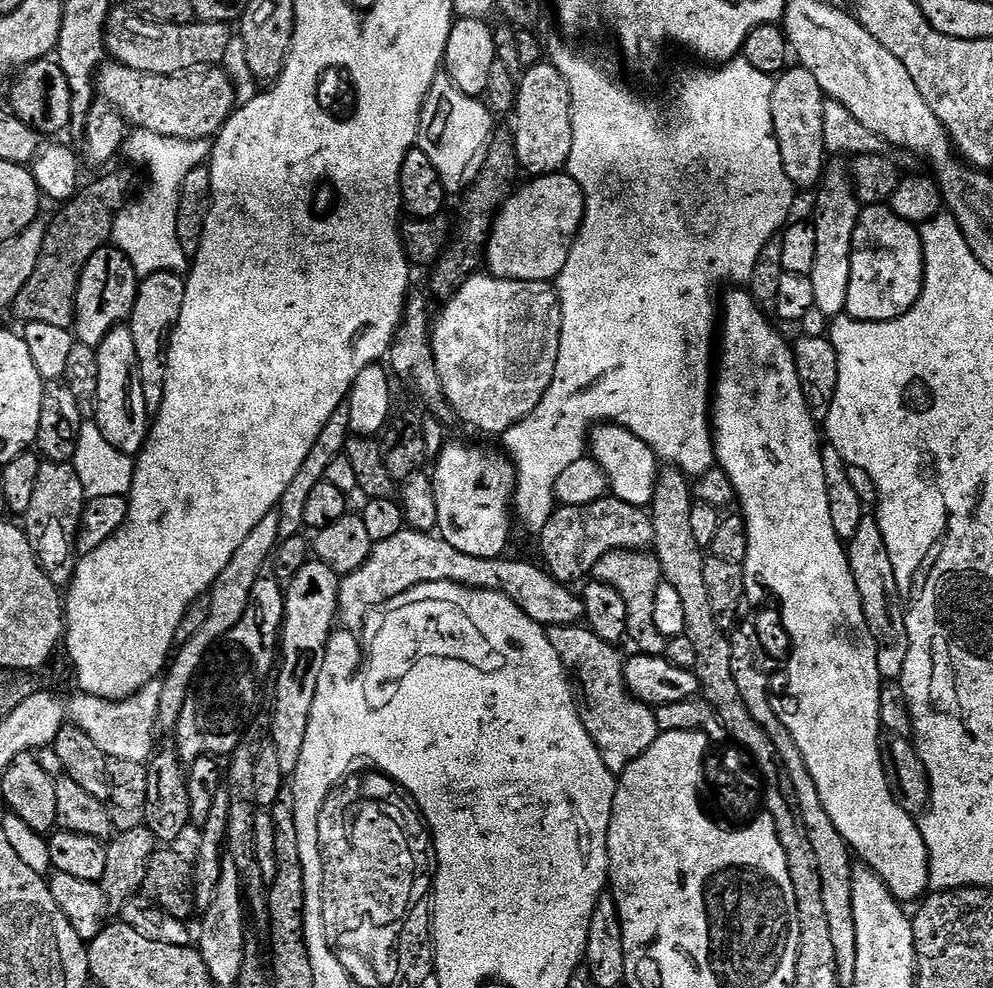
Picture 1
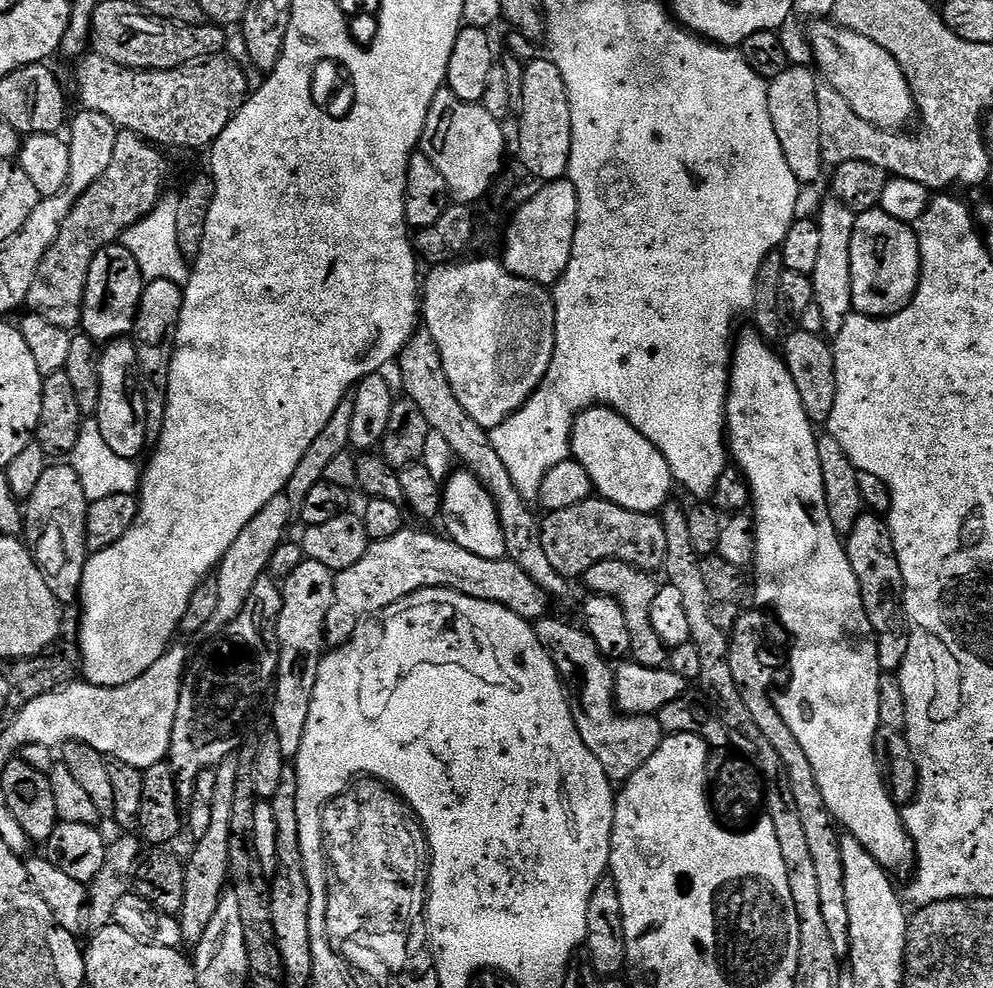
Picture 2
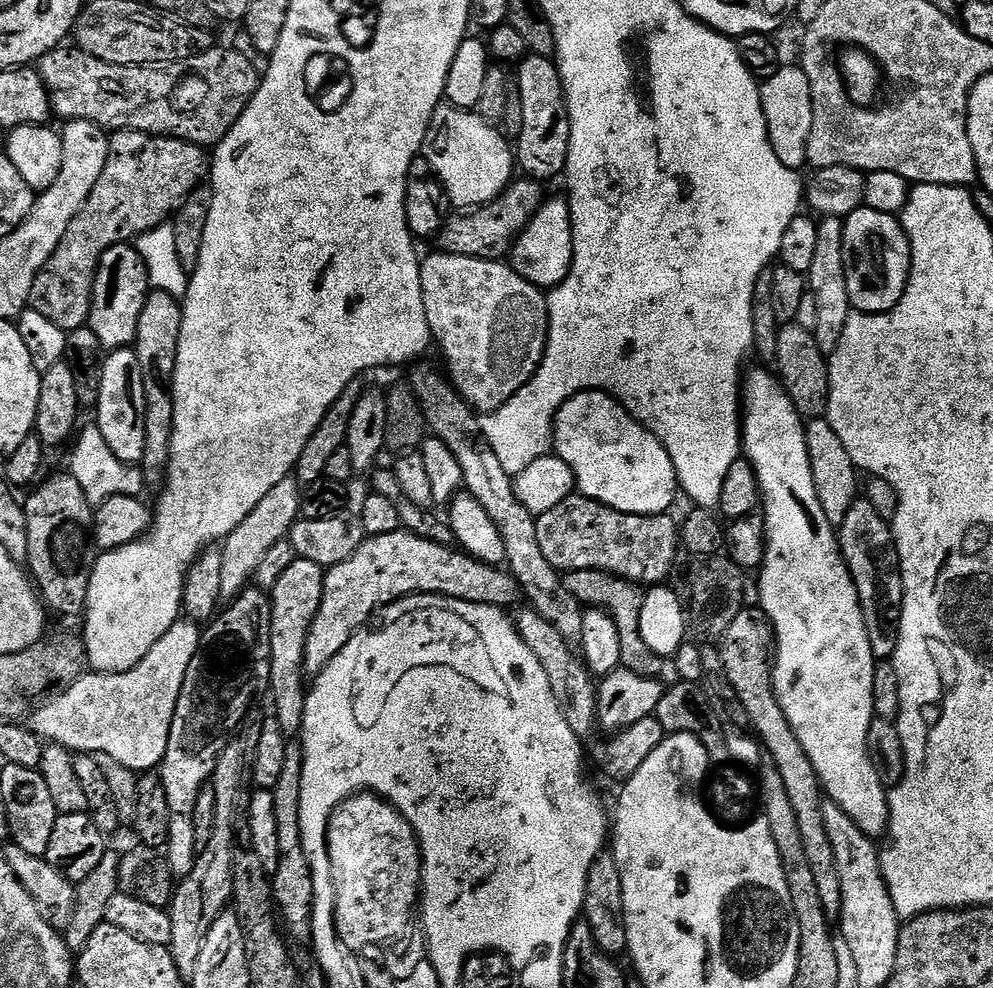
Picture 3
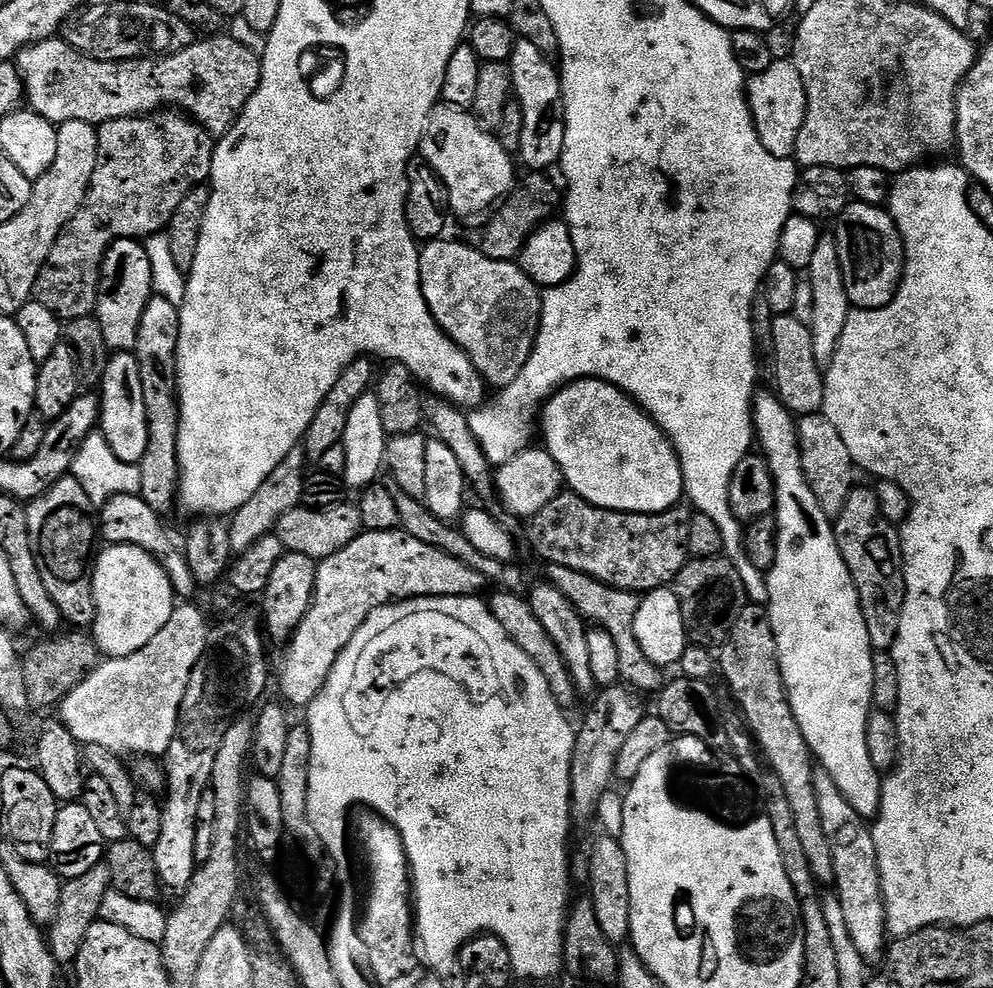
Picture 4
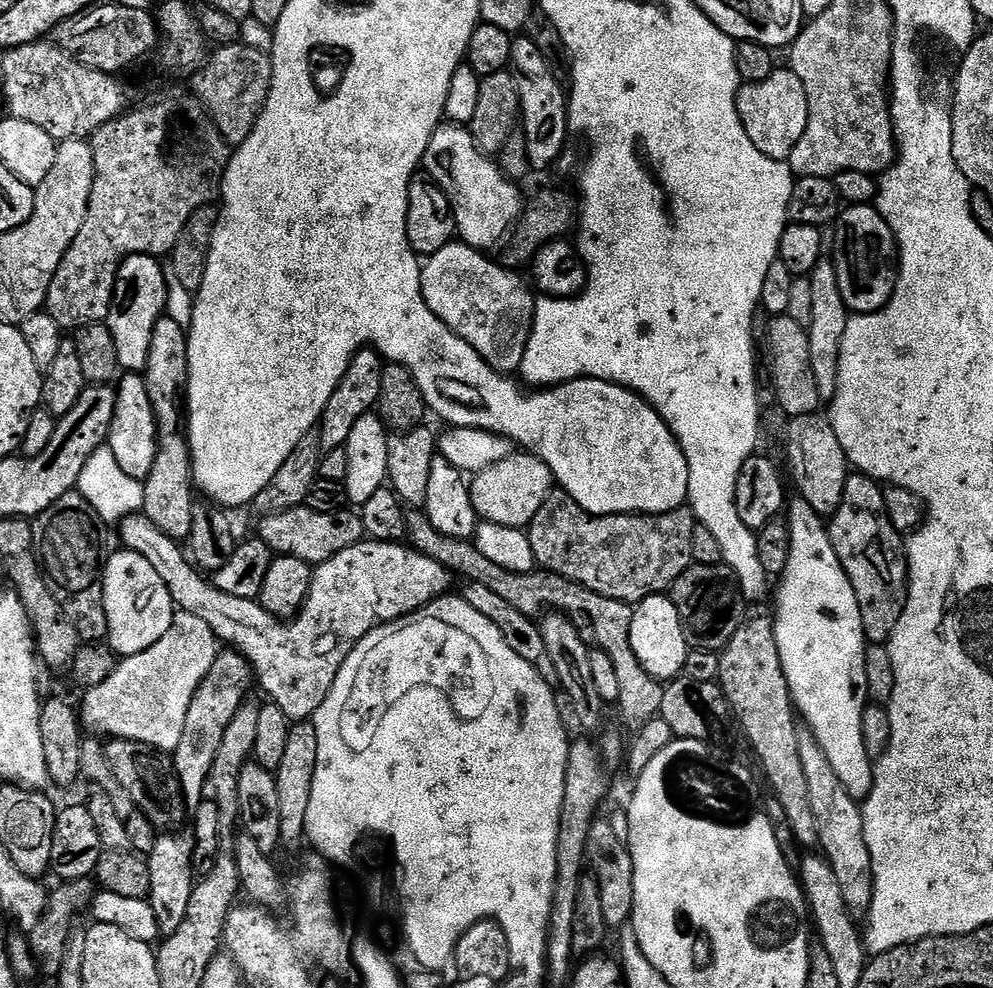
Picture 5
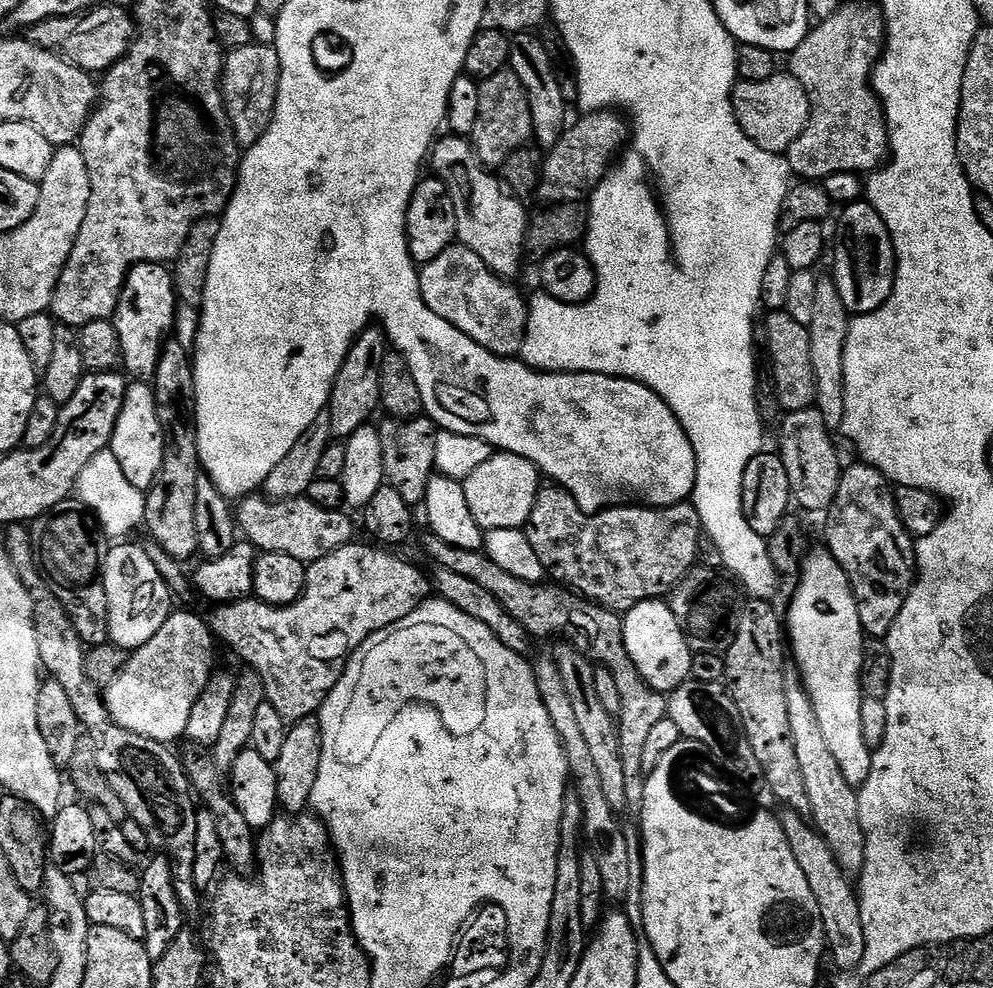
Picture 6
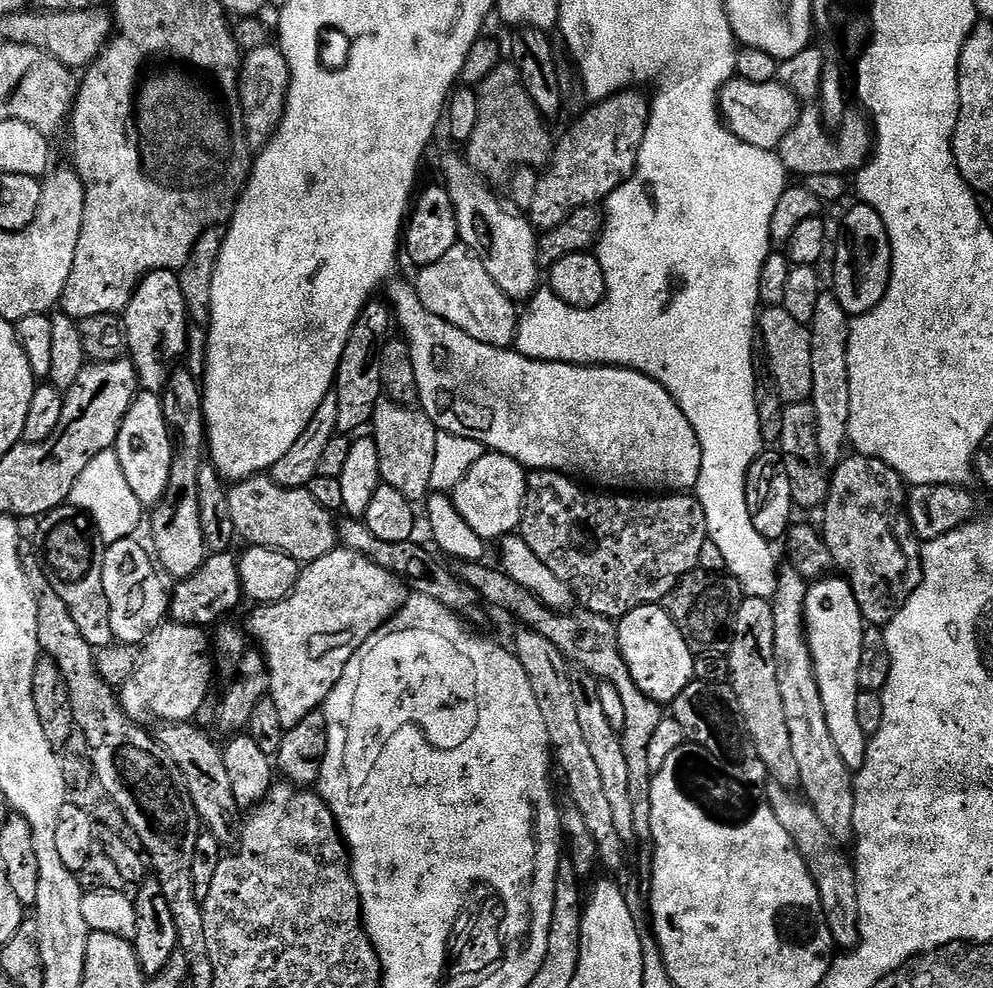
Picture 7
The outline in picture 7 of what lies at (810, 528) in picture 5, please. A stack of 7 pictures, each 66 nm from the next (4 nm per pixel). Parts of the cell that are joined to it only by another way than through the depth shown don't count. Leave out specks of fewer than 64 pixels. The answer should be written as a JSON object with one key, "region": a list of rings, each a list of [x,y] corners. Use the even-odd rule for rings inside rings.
{"region":[[[832,574],[817,579],[809,587],[804,603],[804,626],[818,690],[822,694],[822,706],[826,706],[826,726],[830,726],[830,738],[834,738],[834,746],[838,746],[842,762],[846,762],[848,768],[858,770],[866,758],[869,742],[862,726],[858,726],[858,693],[861,691],[858,686],[858,662],[862,659],[862,638],[866,625],[847,579]]]}

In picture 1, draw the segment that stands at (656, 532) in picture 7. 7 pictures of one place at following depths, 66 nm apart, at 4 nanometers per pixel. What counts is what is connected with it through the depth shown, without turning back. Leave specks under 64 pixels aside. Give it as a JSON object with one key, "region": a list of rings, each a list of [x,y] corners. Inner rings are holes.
{"region":[[[607,495],[598,502],[586,506],[560,506],[552,513],[550,522],[539,532],[540,556],[548,575],[569,586],[575,580],[583,581],[592,567],[606,554],[614,550],[651,549],[654,545],[652,517],[644,508],[630,506],[614,495]]]}

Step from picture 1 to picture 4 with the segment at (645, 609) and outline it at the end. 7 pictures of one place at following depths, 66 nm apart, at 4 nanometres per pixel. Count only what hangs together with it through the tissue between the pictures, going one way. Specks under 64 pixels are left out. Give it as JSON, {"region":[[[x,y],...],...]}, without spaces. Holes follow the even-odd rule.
{"region":[[[548,564],[546,570],[548,570],[547,579],[566,598],[570,598],[570,602],[574,602],[580,617],[589,625],[606,630],[606,634],[610,634],[610,638],[614,640],[614,646],[618,648],[621,681],[640,694],[659,693],[666,683],[665,669],[650,662],[650,658],[642,654],[642,646],[638,646],[638,638],[634,638],[634,614],[638,614],[641,597],[635,592],[612,588],[601,580],[595,580],[578,570],[570,570],[566,566]]]}

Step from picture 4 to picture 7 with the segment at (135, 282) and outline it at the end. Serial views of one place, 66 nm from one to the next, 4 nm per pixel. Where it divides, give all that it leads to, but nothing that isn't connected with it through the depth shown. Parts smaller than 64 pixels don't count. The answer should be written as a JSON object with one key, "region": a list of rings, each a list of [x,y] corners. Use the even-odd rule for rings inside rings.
{"region":[[[166,270],[148,273],[124,307],[122,319],[128,343],[126,352],[136,371],[139,387],[146,392],[163,392],[174,366],[185,359],[188,351],[190,317],[186,298],[182,298],[179,275]]]}

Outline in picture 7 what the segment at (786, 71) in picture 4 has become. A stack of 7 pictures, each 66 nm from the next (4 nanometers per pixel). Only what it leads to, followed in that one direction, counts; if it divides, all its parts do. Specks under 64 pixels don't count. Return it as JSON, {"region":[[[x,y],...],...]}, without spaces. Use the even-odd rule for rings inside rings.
{"region":[[[733,78],[720,91],[720,115],[727,128],[742,142],[767,152],[779,149],[780,143],[801,123],[802,105],[790,89],[776,80],[746,82]]]}

